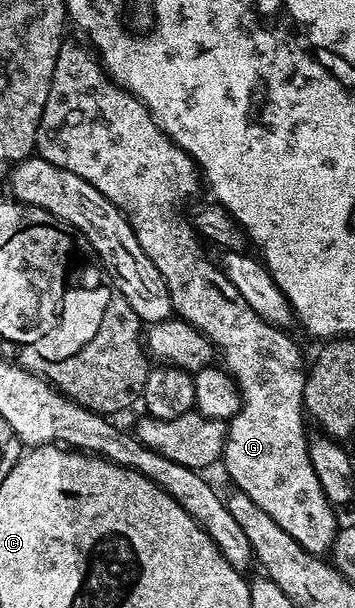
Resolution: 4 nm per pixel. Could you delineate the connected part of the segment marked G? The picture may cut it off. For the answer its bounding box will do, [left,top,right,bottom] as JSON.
[34,42,338,557]

